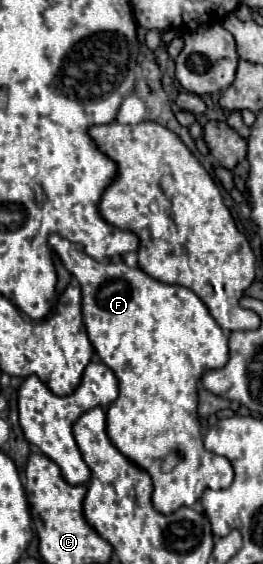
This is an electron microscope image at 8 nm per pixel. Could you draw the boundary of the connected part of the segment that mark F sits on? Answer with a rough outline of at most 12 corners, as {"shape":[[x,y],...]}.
{"shape":[[48,243],[120,383],[108,437],[156,511],[234,481],[198,381],[228,337],[192,289]]}

